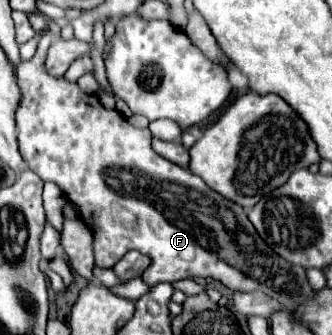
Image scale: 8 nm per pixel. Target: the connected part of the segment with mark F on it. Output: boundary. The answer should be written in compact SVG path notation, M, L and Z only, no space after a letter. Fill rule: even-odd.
M40 40L40 44L38 44L38 52L34 54L34 58L28 60L28 62L20 62L20 66L16 68L18 84L20 84L20 90L22 90L22 104L20 104L18 112L16 112L20 154L26 158L28 168L30 168L32 172L36 172L42 180L56 182L56 184L60 186L60 190L66 194L66 198L68 198L72 204L76 204L76 208L80 210L80 218L86 222L86 226L90 226L92 236L94 236L94 260L96 260L96 266L100 266L100 268L112 268L126 252L138 250L138 252L142 252L144 256L150 258L150 266L148 266L148 268L144 270L144 274L142 274L142 280L144 280L148 286L156 286L156 284L160 284L162 280L172 280L172 282L176 282L176 280L182 280L182 278L194 278L194 276L208 278L208 276L210 276L212 280L220 280L224 286L228 286L228 288L232 288L232 290L236 290L236 292L254 292L254 290L262 290L262 292L268 294L268 296L276 296L276 300L284 300L284 304L290 304L290 302L292 302L292 304L300 304L300 300L306 300L308 296L312 296L314 290L310 288L310 284L308 284L308 280L306 280L304 268L300 268L300 266L296 266L296 264L290 264L290 262L284 262L284 258L276 256L276 252L256 234L256 228L250 224L250 220L248 220L248 216L244 214L242 206L238 206L238 204L226 200L224 196L220 196L218 192L214 192L212 188L208 188L206 182L204 182L202 178L198 178L196 174L192 174L188 168L180 168L180 166L172 164L170 160L158 156L158 154L152 150L152 146L150 146L152 134L150 134L148 128L144 128L144 130L142 130L142 128L134 128L134 126L128 124L128 122L124 120L124 116L120 116L116 110L106 110L106 108L100 104L100 100L98 100L96 94L84 94L84 92L78 88L78 84L72 84L72 82L66 82L64 78L56 78L56 76L48 74L46 68L44 68L44 56L46 56L46 52L40 52L40 46L44 46L42 40ZM290 282L294 282L294 284L298 286L298 292L290 292L290 290L286 288L286 284L290 284Z

